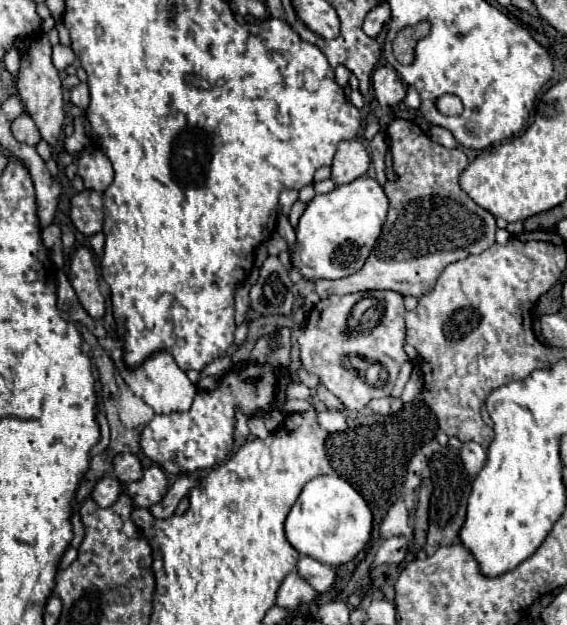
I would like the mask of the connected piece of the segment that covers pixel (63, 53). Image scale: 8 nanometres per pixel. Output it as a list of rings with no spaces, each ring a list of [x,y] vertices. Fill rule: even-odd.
[[[59,43],[52,48],[52,62],[57,70],[65,70],[73,63],[75,58],[75,53],[69,46],[63,46]]]

